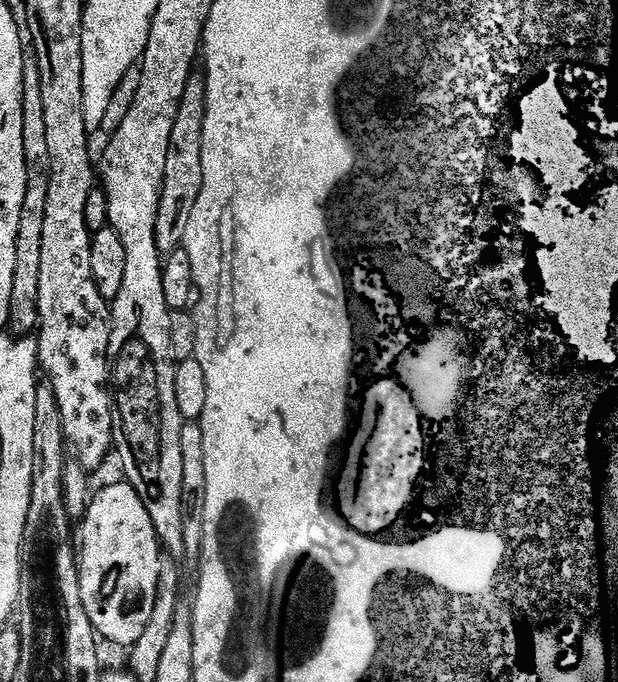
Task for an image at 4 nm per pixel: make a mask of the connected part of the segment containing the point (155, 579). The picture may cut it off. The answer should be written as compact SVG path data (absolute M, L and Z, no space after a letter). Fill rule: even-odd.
M123 482L99 489L82 519L84 544L78 548L82 602L97 633L112 644L131 646L142 638L160 589L162 545L137 485Z

